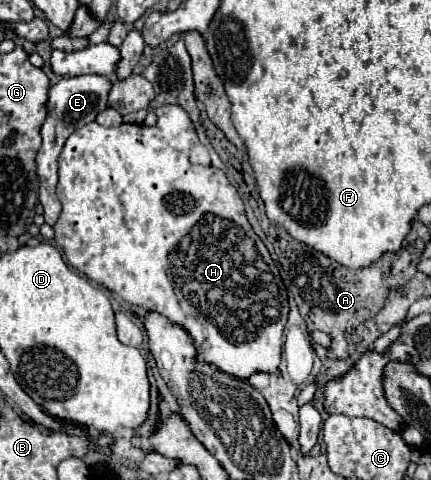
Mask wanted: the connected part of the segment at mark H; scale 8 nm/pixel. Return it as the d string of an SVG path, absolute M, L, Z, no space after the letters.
M172 104L158 108L158 120L154 126L122 124L116 128L106 128L106 126L100 126L98 122L90 122L88 126L76 130L66 140L62 154L58 158L60 180L58 180L56 194L62 202L62 214L60 214L58 222L54 224L54 232L56 232L54 240L64 250L70 266L74 266L78 272L82 272L90 280L102 284L104 288L116 292L126 302L144 306L146 310L160 312L162 316L170 318L178 326L182 326L194 338L196 352L198 352L196 358L200 362L214 364L218 370L222 370L234 378L240 378L240 380L246 380L256 372L272 374L278 370L278 364L280 364L280 348L282 348L282 340L284 340L284 326L288 320L286 286L282 284L278 268L272 262L264 242L256 236L256 232L248 224L246 214L244 214L244 204L242 204L236 188L228 182L226 174L218 168L212 168L212 166L198 166L196 168L194 164L190 164L188 150L196 140L198 140L198 136L192 128L192 122L188 120L188 114L180 106L172 106Z

